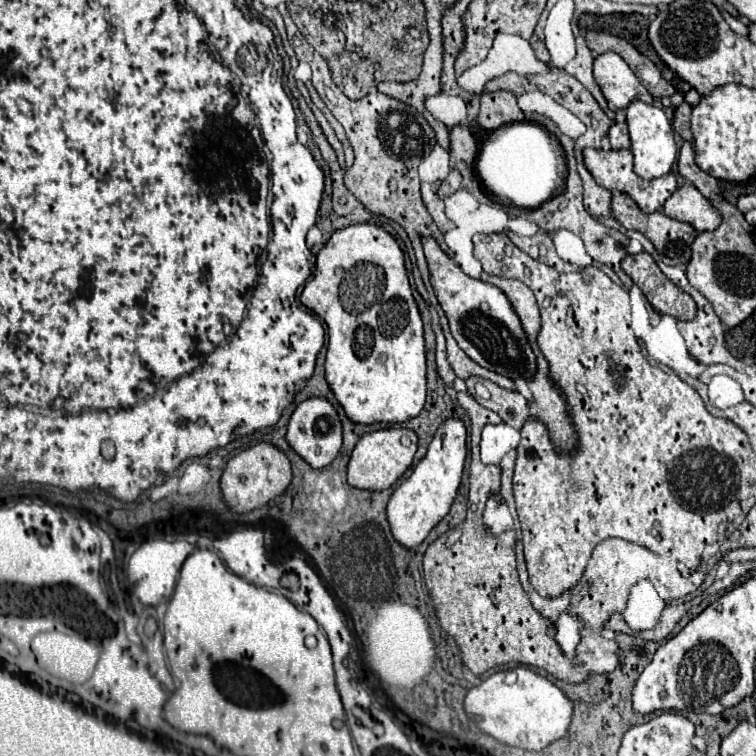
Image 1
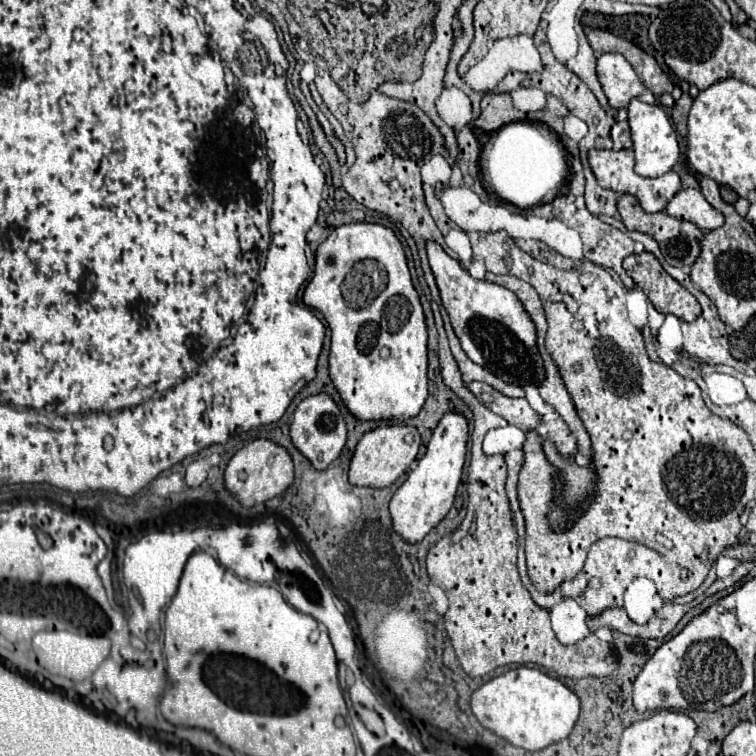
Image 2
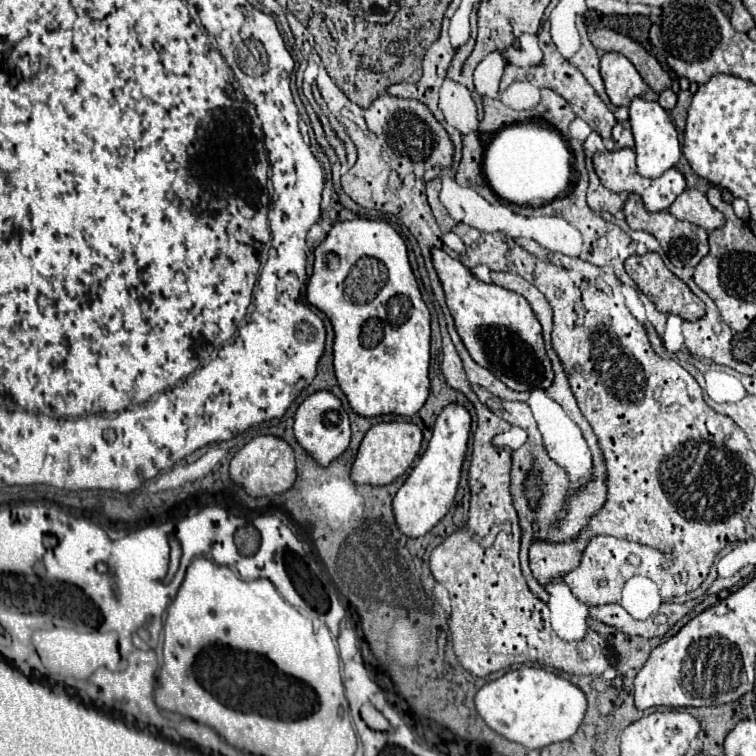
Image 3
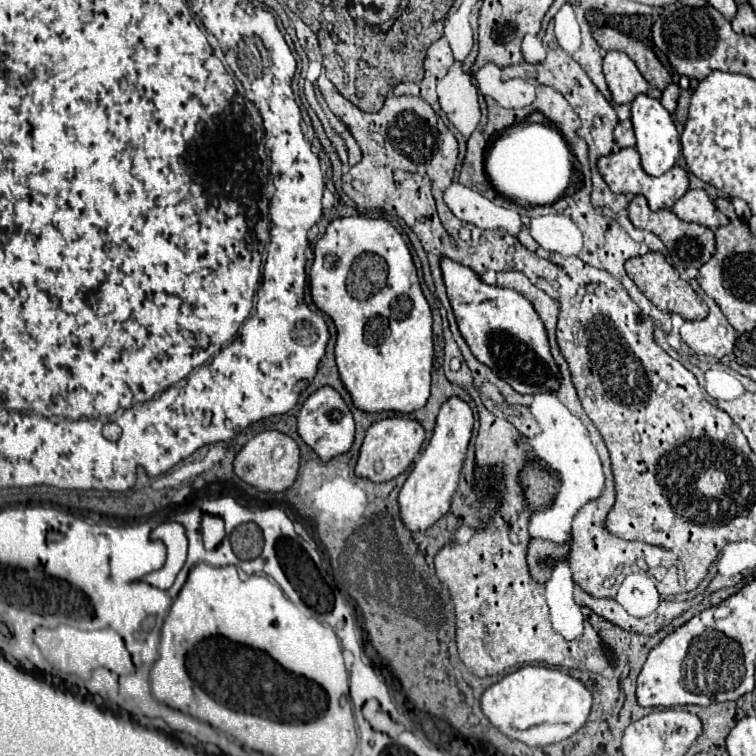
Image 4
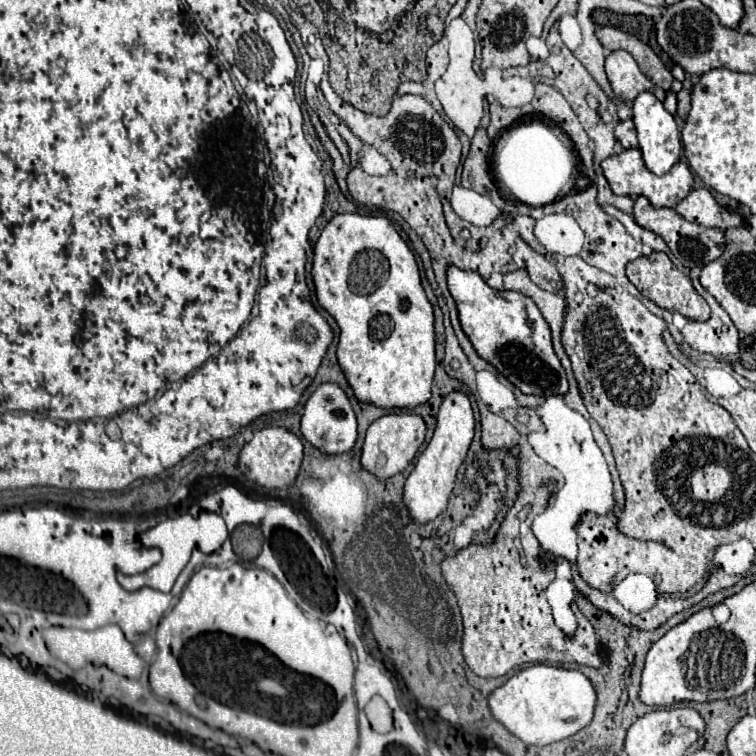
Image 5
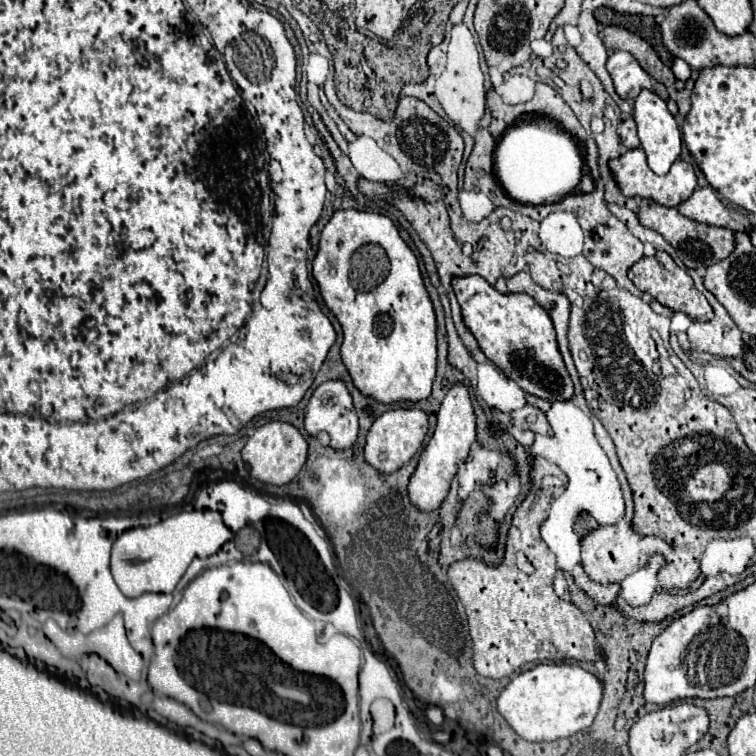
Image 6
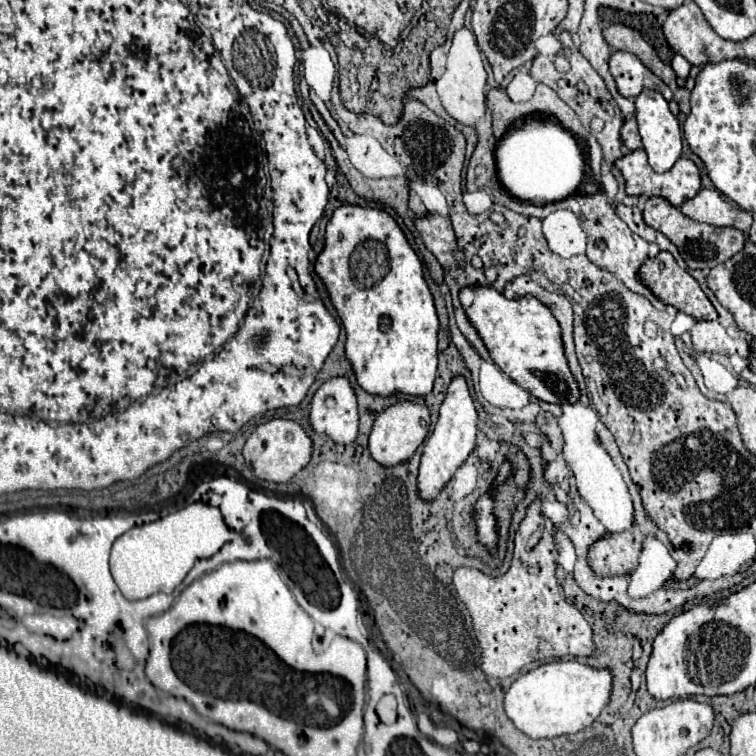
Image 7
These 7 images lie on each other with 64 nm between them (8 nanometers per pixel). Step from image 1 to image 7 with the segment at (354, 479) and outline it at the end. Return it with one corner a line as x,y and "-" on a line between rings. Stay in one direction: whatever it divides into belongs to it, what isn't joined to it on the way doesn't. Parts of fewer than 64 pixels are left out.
400,400
392,406
388,406
384,412
380,412
380,416
376,416
374,428
370,432
370,454
376,462
384,464
384,466
396,466
400,462
406,462
416,448
424,442
424,438
428,436
430,430
430,410
426,404
420,402
410,402
410,400

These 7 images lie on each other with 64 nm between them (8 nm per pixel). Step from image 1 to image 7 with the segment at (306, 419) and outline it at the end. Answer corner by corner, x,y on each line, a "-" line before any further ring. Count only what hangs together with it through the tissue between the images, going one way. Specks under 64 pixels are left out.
346,376
326,380
312,398
310,424
338,444
348,444
358,434
356,394

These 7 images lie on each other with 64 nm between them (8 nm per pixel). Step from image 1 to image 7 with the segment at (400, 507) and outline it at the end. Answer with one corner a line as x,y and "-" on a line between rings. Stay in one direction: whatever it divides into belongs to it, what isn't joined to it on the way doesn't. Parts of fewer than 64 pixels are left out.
454,376
454,380
448,386
446,400
440,406
438,422
434,426
434,434
428,436
422,452
422,462
420,462
420,474
418,474
418,490
424,500
432,500
442,486
454,476
454,472
466,462
470,452
474,450
476,442
476,408
468,390
468,384
464,376

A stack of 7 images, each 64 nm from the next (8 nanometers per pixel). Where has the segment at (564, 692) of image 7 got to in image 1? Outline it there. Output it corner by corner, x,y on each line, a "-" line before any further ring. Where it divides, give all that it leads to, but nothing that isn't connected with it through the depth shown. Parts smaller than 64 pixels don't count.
518,666
516,674
518,680
514,684
504,682
504,672
492,674
468,692
464,708
482,732
494,736
502,744
520,746
524,750
544,750
566,736
574,714
574,702
556,684
526,666

